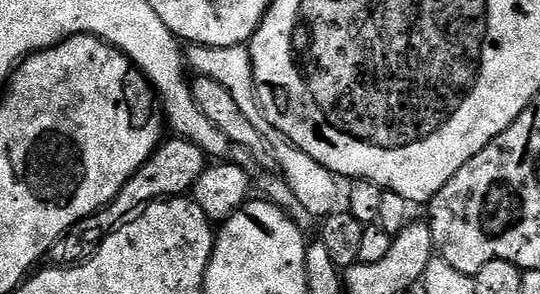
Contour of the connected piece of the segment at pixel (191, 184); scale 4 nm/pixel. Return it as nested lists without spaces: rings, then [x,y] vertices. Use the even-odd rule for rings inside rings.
[[[168,137],[161,142],[153,155],[122,185],[122,189],[107,207],[95,211],[89,219],[79,224],[78,229],[63,235],[54,248],[55,262],[60,265],[75,265],[89,253],[99,247],[102,240],[113,231],[118,230],[123,223],[140,214],[149,203],[163,201],[169,197],[180,197],[191,192],[204,175],[206,156],[197,143],[192,143],[183,137]]]

